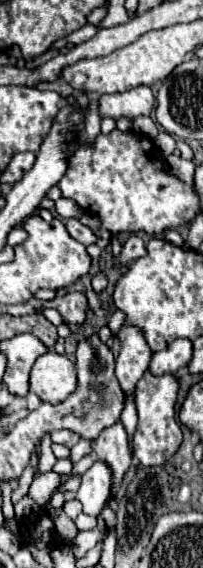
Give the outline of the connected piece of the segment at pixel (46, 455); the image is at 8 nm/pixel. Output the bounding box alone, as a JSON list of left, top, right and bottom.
[38,435,56,475]

